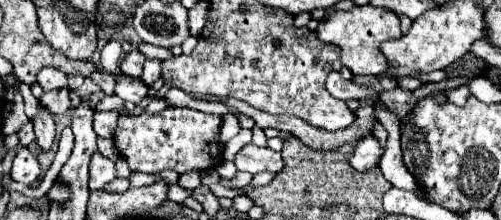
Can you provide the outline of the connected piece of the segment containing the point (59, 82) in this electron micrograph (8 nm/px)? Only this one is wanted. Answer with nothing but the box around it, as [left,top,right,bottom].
[37,67,69,91]

